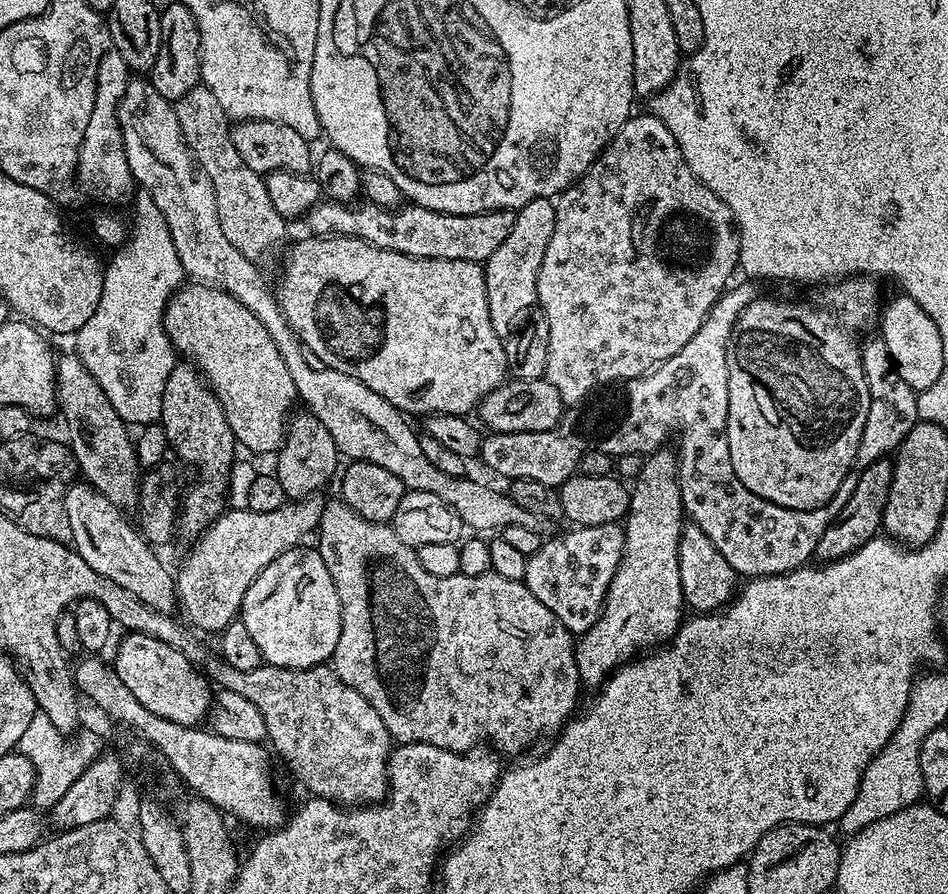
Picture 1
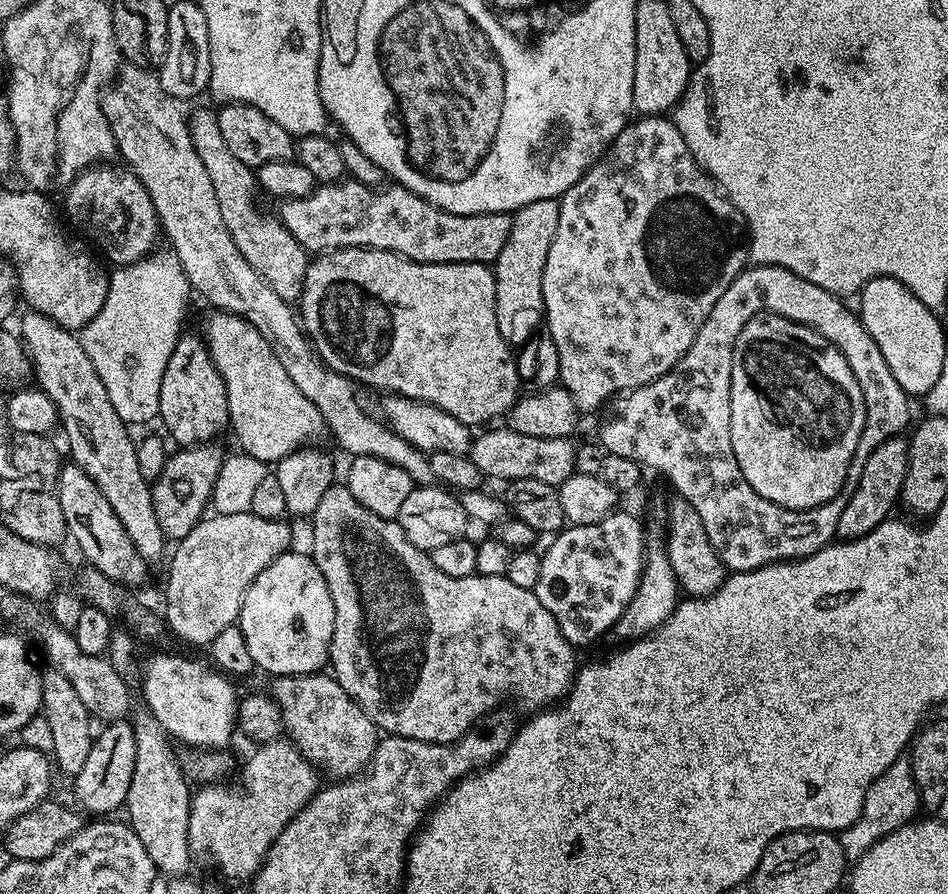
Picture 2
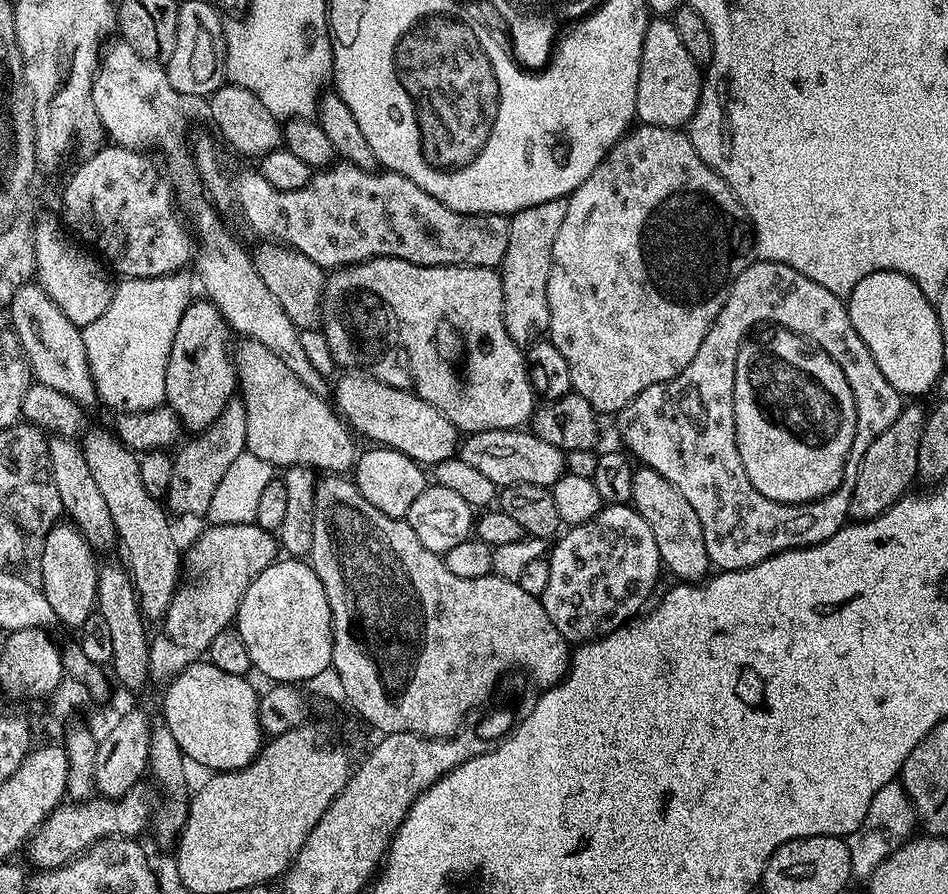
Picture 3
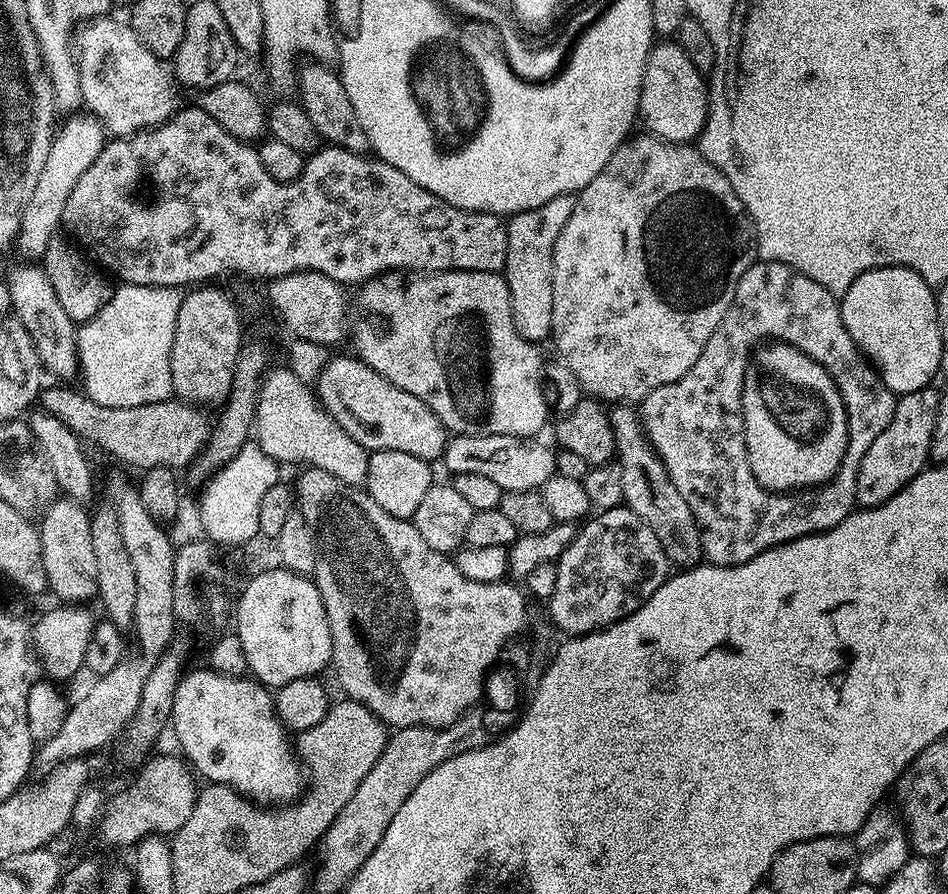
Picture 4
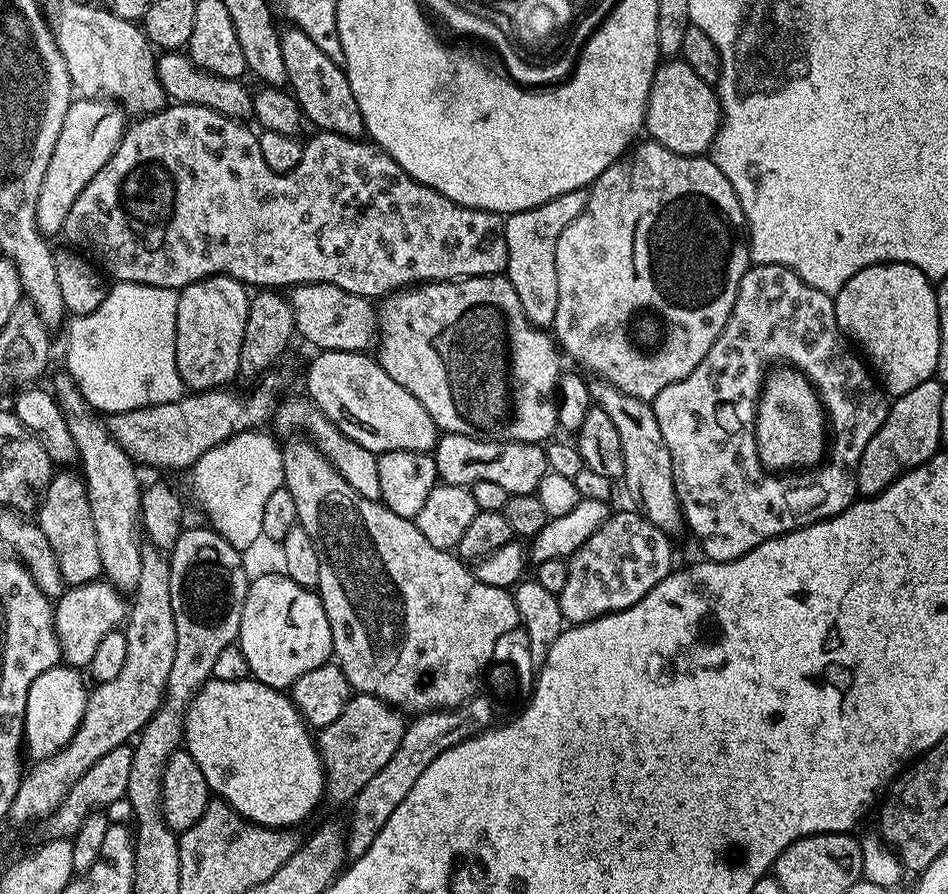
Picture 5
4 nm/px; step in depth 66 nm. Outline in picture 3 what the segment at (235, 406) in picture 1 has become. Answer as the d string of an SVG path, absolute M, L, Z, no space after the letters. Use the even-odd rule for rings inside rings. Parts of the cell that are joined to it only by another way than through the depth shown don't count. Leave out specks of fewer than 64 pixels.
M247 338L239 341L241 344L234 348L234 363L238 381L238 396L246 406L246 452L247 455L262 458L262 462L272 465L276 470L287 470L293 466L319 470L324 474L348 474L355 469L358 447L352 439L353 433L344 423L339 411L331 403L323 399L321 393L310 390L282 362L262 346L262 342Z

